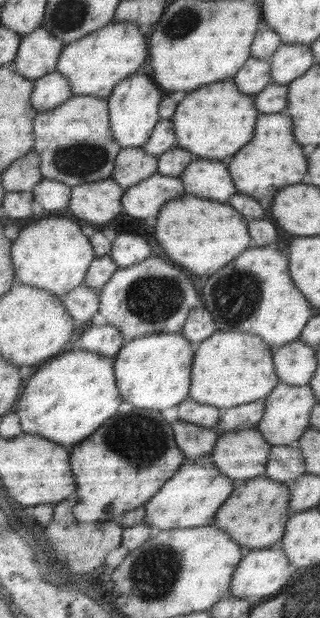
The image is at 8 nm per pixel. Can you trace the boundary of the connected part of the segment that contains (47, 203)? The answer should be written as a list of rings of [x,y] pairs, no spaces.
[[[42,179],[32,190],[36,208],[44,208],[48,212],[62,210],[69,205],[71,186],[63,182]]]

